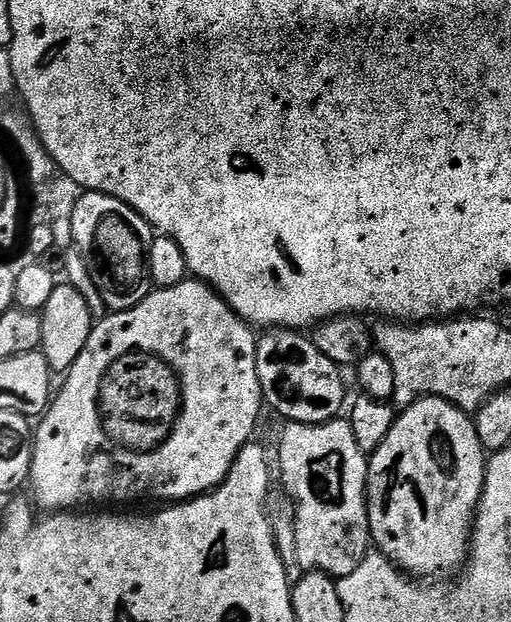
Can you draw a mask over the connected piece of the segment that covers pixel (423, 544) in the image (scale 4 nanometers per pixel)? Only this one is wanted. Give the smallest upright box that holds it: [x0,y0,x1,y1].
[366,396,488,580]

